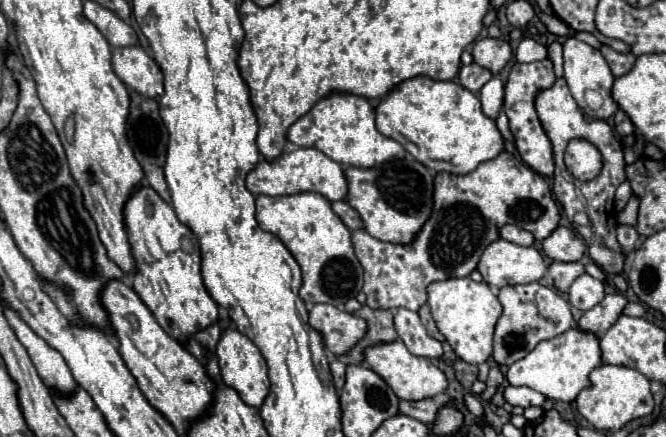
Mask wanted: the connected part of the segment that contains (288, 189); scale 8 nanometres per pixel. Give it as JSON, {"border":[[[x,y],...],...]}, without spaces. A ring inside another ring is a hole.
{"border":[[[296,148],[292,152],[284,152],[280,154],[276,160],[266,160],[262,158],[254,170],[248,172],[246,176],[246,186],[248,190],[258,196],[258,194],[266,194],[266,196],[286,196],[286,194],[298,194],[298,192],[318,192],[324,198],[328,198],[330,202],[334,200],[344,200],[346,192],[348,192],[348,184],[344,178],[344,170],[338,162],[334,162],[332,158],[328,158],[326,154],[322,154],[316,148]]]}

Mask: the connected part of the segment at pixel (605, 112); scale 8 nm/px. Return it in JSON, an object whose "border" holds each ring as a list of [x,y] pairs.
{"border":[[[574,36],[566,38],[564,40],[564,78],[566,78],[566,84],[568,84],[574,100],[584,110],[585,115],[602,120],[614,116],[614,112],[618,110],[618,104],[612,100],[614,76],[612,76],[612,72],[610,72],[610,68],[606,64],[604,56],[600,54],[600,50],[588,46],[586,42],[576,40]]]}

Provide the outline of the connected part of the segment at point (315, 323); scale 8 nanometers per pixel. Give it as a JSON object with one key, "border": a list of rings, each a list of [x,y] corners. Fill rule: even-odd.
{"border":[[[314,304],[308,312],[310,326],[324,338],[328,350],[336,356],[346,354],[362,338],[362,320],[358,316],[338,310],[330,304]]]}

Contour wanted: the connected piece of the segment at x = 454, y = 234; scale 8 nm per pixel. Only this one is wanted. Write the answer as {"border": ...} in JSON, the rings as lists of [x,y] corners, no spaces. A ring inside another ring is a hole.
{"border":[[[502,150],[496,158],[482,162],[476,170],[464,176],[438,172],[434,178],[432,214],[424,222],[424,226],[420,228],[412,244],[402,246],[402,244],[382,242],[370,236],[364,228],[352,230],[352,246],[354,246],[356,258],[360,260],[364,268],[364,294],[368,298],[366,304],[370,304],[370,308],[384,308],[384,310],[390,310],[390,308],[418,310],[420,306],[426,304],[426,286],[436,280],[468,276],[476,268],[484,248],[492,244],[494,240],[498,240],[498,232],[504,224],[514,224],[518,228],[532,232],[536,240],[544,240],[548,234],[556,230],[558,222],[560,222],[560,212],[546,180],[538,172],[534,172],[530,166],[526,166],[518,156],[506,150]]]}

